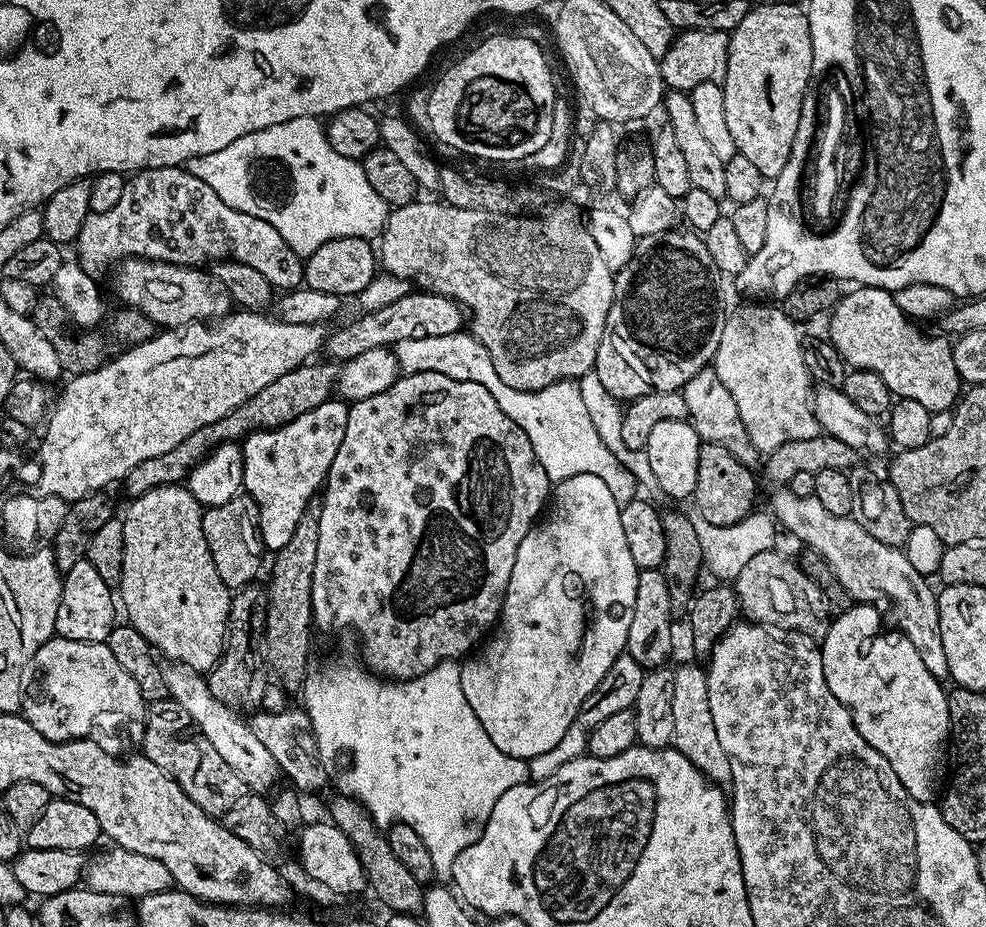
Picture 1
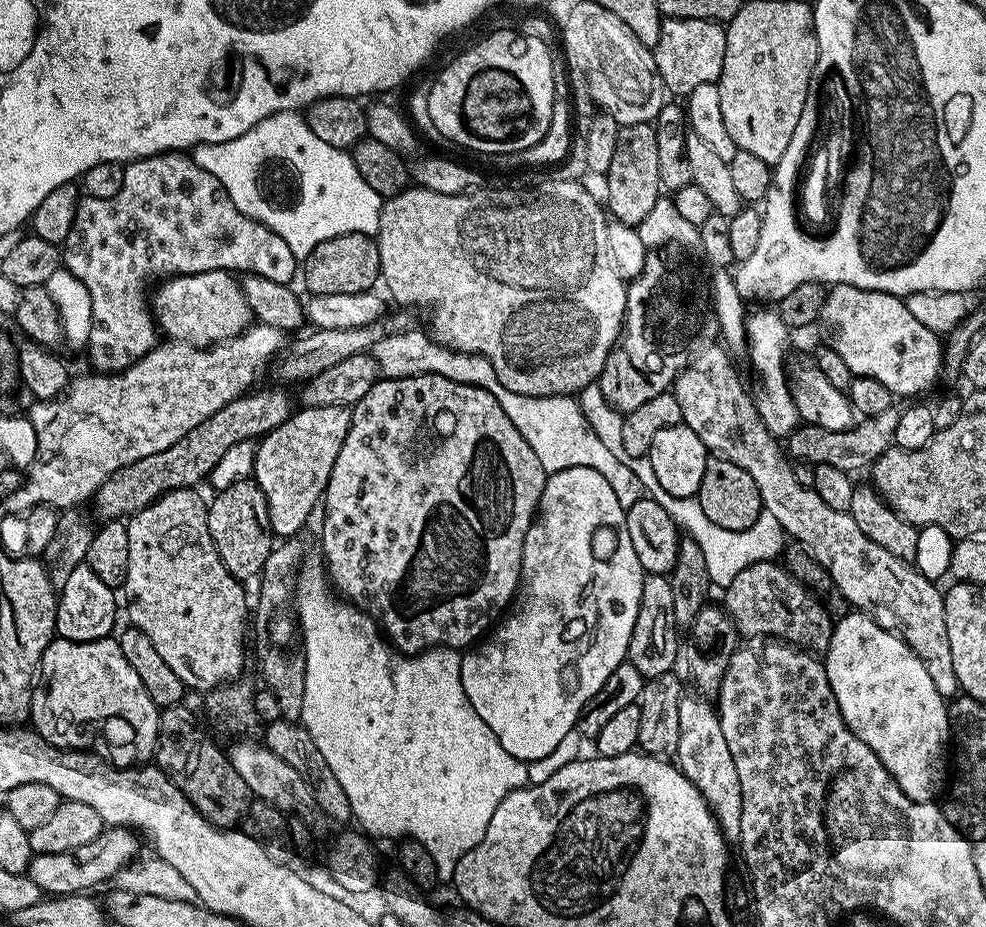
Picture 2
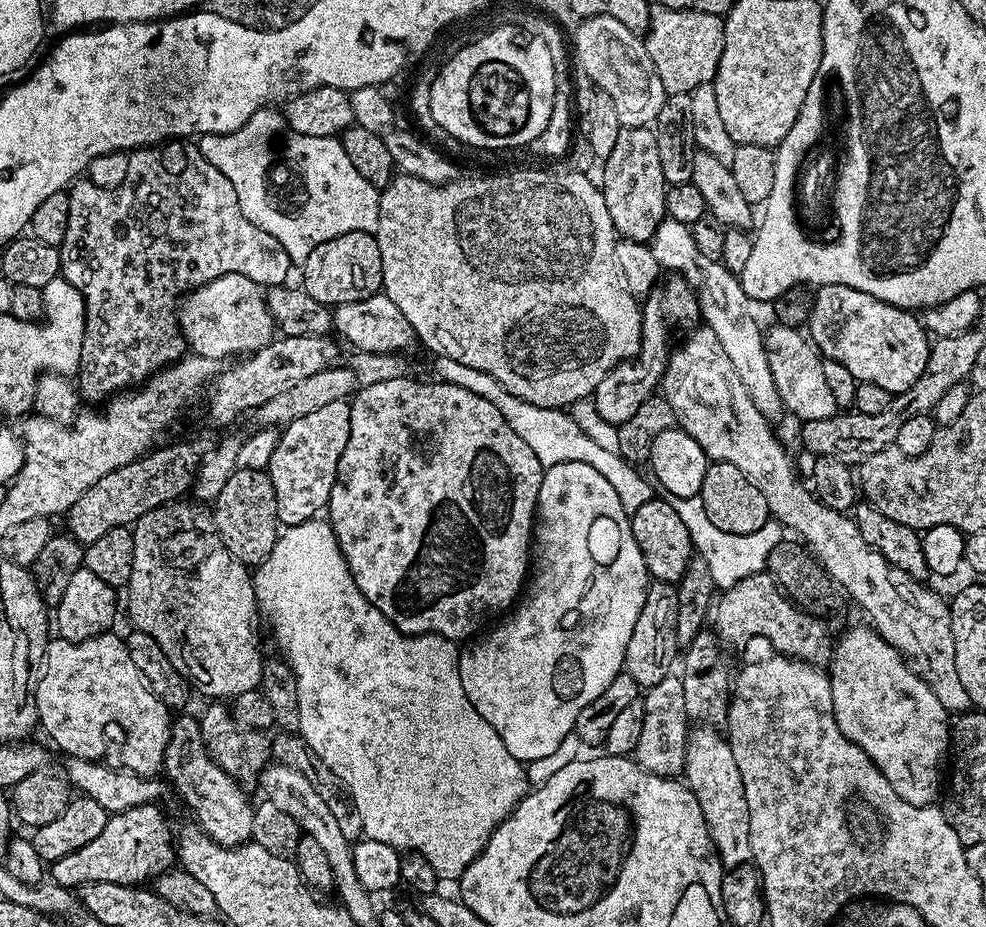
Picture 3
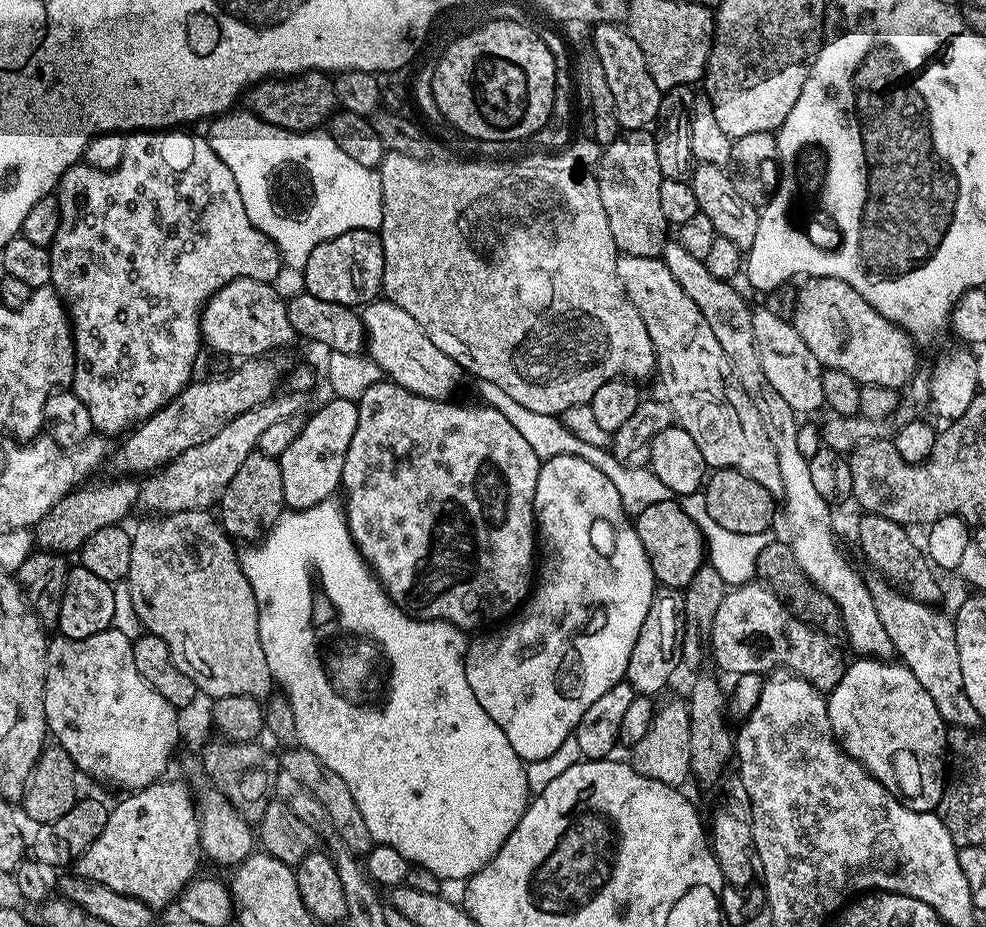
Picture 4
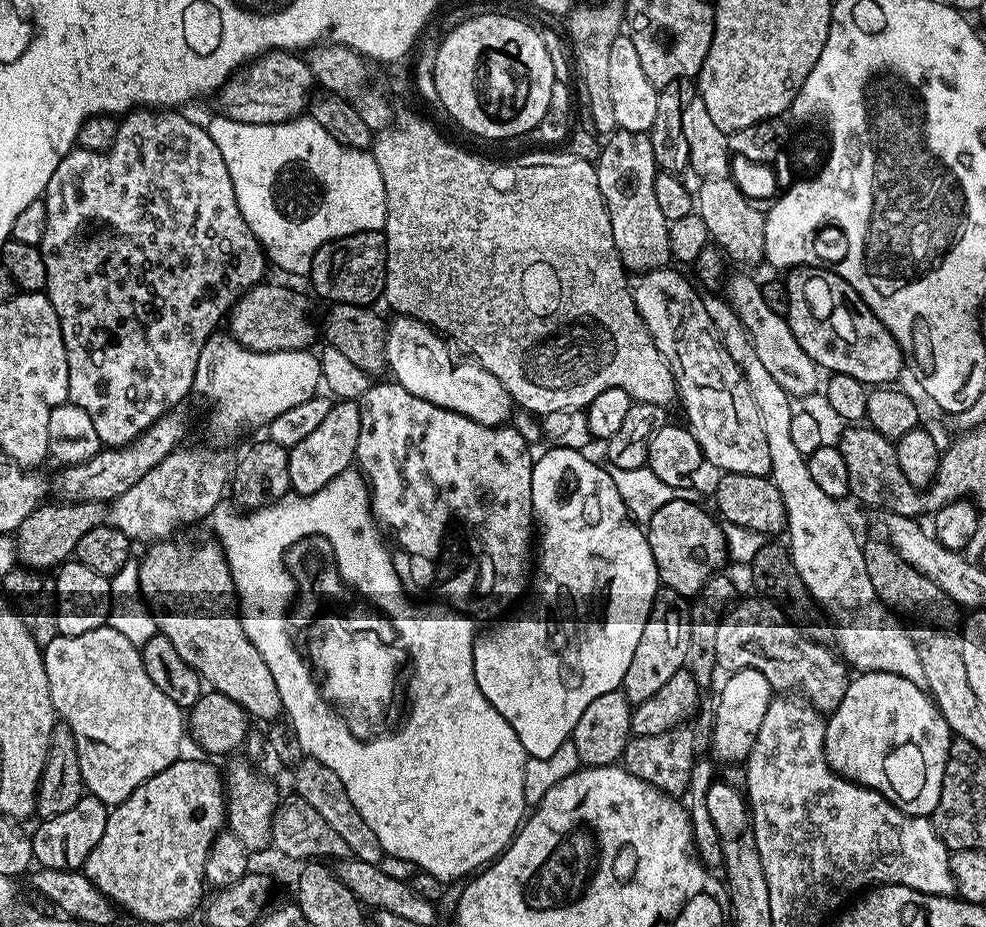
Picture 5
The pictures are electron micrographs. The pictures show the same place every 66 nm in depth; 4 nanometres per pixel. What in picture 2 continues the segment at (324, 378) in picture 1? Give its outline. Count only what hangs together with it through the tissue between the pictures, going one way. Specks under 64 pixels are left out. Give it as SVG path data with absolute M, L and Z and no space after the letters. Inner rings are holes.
M276 387L280 388L245 392L234 402L222 406L218 414L210 414L202 426L194 426L190 434L178 438L174 446L166 446L166 450L158 450L158 454L149 454L147 458L138 458L138 462L110 474L110 478L102 482L94 497L96 512L101 516L99 519L107 522L131 518L167 492L196 488L203 476L204 479L211 477L214 466L218 466L218 458L222 458L230 446L247 440L259 441L268 432L282 426L282 422L292 417L294 396L288 393L291 391L287 387Z

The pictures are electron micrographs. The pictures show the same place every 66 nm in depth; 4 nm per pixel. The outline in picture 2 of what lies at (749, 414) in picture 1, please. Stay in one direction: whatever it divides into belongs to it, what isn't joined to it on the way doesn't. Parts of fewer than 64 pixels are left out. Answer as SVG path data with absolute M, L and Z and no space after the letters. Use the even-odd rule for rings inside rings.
M776 310L770 312L756 312L747 317L748 343L746 353L752 359L752 368L760 379L760 385L754 390L754 403L760 420L765 424L773 436L777 438L787 437L788 433L796 431L801 423L798 410L794 406L790 376L784 372L784 351L788 348L789 328L783 324Z

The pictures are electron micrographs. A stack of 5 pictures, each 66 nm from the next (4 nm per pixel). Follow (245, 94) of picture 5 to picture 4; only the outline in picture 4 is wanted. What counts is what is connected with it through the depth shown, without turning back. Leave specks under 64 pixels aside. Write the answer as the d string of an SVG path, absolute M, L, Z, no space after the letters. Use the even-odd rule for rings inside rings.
M307 70L295 78L265 78L259 84L251 85L247 89L246 100L247 96L247 107L252 115L266 124L272 124L275 128L285 128L288 132L311 132L319 129L327 125L333 112L338 108L333 77Z

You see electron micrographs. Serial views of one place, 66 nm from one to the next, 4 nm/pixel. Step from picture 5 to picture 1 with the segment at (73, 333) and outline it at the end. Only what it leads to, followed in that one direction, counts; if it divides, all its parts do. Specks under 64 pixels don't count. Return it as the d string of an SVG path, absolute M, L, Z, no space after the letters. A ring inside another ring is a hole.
M187 167L174 168L144 168L135 173L130 182L125 183L122 198L118 198L118 206L111 210L89 212L86 222L82 222L82 230L74 241L75 259L80 268L93 274L101 274L113 267L117 262L129 258L142 260L161 260L171 264L186 264L189 266L204 266L209 262L221 260L237 260L246 262L246 266L254 266L262 278L272 283L273 289L291 290L304 284L304 260L270 226L270 222L262 222L262 218L254 218L250 214L242 214L234 210L234 206L226 206L202 178L194 178Z

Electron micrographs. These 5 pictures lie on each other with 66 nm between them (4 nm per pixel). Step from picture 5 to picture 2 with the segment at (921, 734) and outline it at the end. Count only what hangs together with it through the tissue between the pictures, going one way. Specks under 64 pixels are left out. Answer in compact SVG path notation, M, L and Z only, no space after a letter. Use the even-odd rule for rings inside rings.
M852 610L835 621L830 646L822 656L826 678L834 690L846 726L850 726L855 736L862 738L862 742L878 754L882 766L886 766L894 782L898 782L907 796L920 804L927 804L935 801L936 795L941 795L946 784L944 747L950 744L948 704L945 696L934 690L934 682L930 674L926 674L926 666L922 666L916 651L895 631L887 632L878 621L868 616L871 615L867 611Z

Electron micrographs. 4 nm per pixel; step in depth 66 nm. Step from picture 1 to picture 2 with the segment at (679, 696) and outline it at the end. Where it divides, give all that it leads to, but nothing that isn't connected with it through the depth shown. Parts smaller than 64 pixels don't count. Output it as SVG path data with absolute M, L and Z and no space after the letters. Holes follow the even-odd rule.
M685 694L678 702L678 750L674 763L683 776L698 786L698 794L706 798L724 839L739 841L742 834L742 785L738 783L738 770L734 767L730 746L726 746L720 716L713 703L699 694Z

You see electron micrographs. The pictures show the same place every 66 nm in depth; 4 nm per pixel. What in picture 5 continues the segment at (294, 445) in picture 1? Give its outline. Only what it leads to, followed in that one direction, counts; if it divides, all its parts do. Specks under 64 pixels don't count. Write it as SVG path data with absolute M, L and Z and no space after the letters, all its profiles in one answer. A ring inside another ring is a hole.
M340 400L333 403L330 414L318 427L298 442L298 446L288 449L288 469L290 470L290 489L295 495L309 496L327 486L331 479L353 467L358 446L360 429L360 405L354 400Z

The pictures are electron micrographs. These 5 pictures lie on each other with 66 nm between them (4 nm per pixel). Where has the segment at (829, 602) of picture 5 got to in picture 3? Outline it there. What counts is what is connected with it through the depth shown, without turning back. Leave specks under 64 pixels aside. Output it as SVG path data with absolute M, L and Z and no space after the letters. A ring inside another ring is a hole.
M665 218L657 227L650 243L652 253L661 269L670 271L679 279L686 281L696 294L700 307L700 319L714 330L714 338L726 350L726 358L734 366L742 386L746 386L746 394L750 394L750 402L758 406L758 410L769 422L777 422L786 416L782 398L778 394L778 386L774 386L774 374L770 374L770 362L764 345L765 329L760 328L756 316L752 313L753 301L749 300L746 290L742 290L737 273L724 267L719 260L706 258L698 246L694 246L692 229L682 222L674 222Z

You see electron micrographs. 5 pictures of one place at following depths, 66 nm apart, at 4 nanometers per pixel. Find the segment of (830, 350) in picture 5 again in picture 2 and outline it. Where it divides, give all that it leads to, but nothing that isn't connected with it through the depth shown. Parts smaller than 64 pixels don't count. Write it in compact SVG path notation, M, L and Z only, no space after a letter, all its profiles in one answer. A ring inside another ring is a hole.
M834 284L827 289L827 296L825 304L822 306L821 314L818 321L818 329L824 335L823 343L836 351L839 356L846 361L846 366L850 366L853 376L865 376L866 378L874 378L878 382L882 382L882 386L886 386L886 390L890 390L893 397L900 398L900 396L912 396L908 398L920 398L923 392L928 392L936 384L936 379L942 376L942 369L944 366L944 344L941 337L934 330L926 330L926 326L922 326L922 322L916 321L910 315L910 310L906 310L904 300L898 296L891 296L885 292L878 290L866 290L858 286L850 286L849 284Z

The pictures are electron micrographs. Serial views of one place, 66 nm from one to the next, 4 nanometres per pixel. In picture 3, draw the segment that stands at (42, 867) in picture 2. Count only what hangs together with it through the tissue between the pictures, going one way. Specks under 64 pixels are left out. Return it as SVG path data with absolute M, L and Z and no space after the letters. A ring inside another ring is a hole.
M143 804L109 815L102 834L86 842L82 850L66 854L66 858L51 861L50 880L63 888L79 889L86 882L118 882L144 886L153 878L173 867L178 852L174 847L174 832L168 829L156 804Z

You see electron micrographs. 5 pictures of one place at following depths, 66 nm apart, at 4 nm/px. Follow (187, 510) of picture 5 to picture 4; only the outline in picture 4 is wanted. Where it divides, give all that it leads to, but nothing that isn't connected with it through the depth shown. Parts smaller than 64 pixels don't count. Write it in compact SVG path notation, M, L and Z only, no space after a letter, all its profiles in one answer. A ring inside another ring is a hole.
M280 395L254 406L246 414L238 414L238 418L222 426L222 430L218 430L210 442L202 442L202 446L190 446L190 450L186 450L179 458L149 475L140 490L139 507L144 507L148 514L167 514L199 508L208 510L219 505L226 486L230 486L230 478L238 474L238 466L246 462L250 453L257 451L263 432L273 422L280 422L282 418L297 415L301 411L305 399L303 395Z

